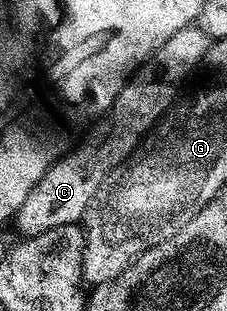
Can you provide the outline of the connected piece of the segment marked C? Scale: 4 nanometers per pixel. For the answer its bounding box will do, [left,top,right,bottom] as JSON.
[16,24,211,238]

